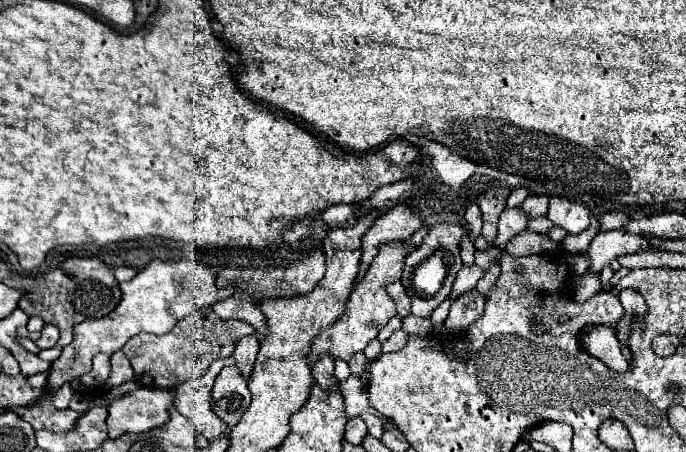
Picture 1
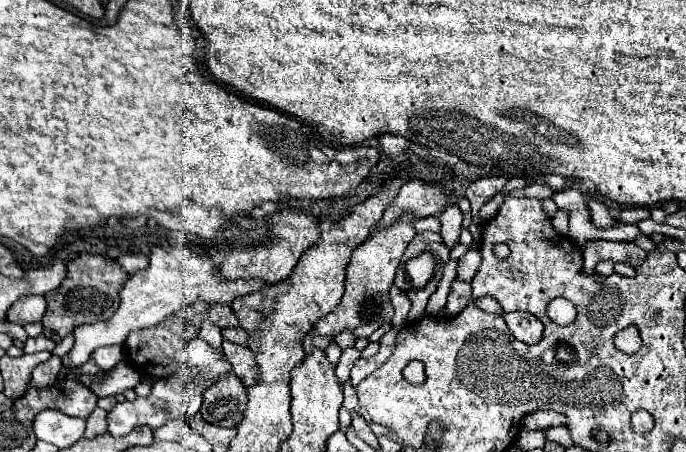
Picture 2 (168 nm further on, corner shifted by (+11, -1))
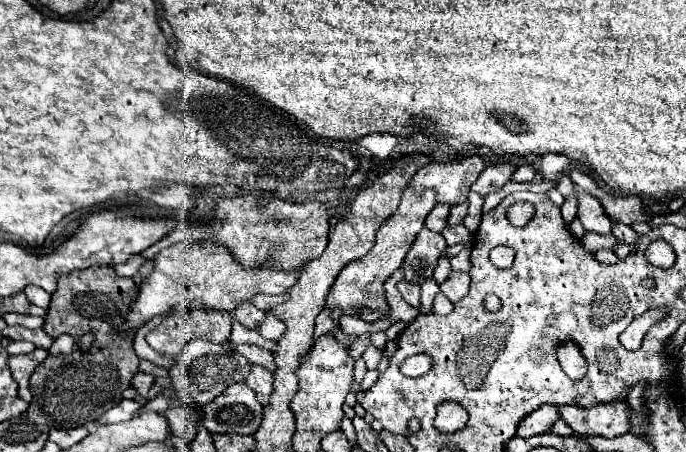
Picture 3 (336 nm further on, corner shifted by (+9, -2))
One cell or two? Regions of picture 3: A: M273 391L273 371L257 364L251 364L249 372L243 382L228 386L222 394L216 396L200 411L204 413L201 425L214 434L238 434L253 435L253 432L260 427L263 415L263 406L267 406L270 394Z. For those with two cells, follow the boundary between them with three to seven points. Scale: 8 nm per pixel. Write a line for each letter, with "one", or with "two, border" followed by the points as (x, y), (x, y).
A: two, border (243, 382), (255, 393), (255, 398), (262, 406)

